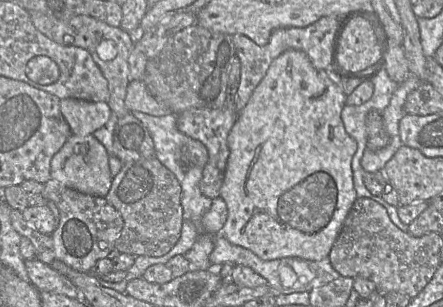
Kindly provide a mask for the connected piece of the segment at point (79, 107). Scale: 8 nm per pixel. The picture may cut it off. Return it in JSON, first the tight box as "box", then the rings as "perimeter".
{"box":[51,98,113,197],"perimeter":[[[63,98],[60,99],[60,111],[72,134],[51,159],[51,178],[78,192],[105,197],[113,179],[109,169],[109,155],[103,144],[92,133],[103,127],[108,121],[112,113],[108,103]]]}

